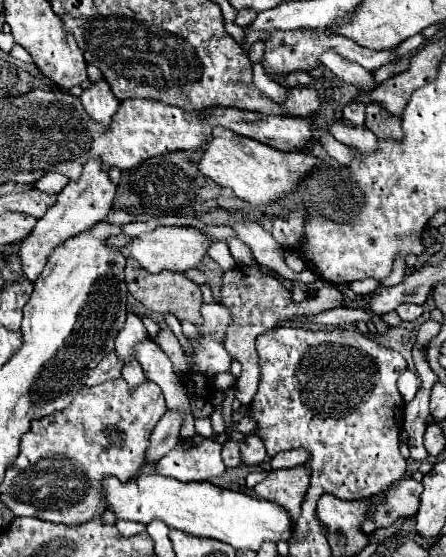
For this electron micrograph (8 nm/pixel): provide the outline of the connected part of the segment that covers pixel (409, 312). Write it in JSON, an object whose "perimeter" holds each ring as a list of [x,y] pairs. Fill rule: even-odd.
{"perimeter":[[[400,304],[400,308],[396,308],[396,314],[402,318],[402,320],[408,320],[408,322],[414,322],[422,316],[424,308],[422,306],[416,306],[416,304]]]}

